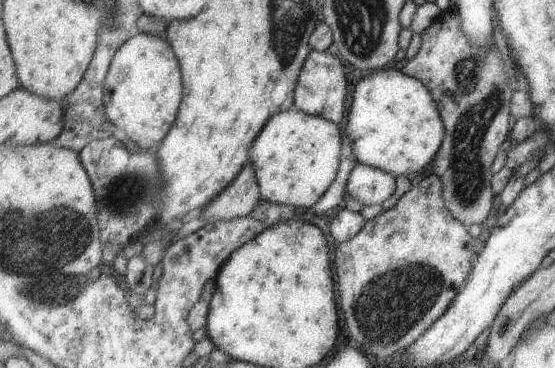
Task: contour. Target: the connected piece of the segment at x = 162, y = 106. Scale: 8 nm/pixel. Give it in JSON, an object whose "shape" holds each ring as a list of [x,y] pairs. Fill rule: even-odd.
{"shape":[[[136,32],[116,51],[103,92],[107,117],[140,149],[156,148],[174,124],[183,97],[180,63],[162,37]]]}

